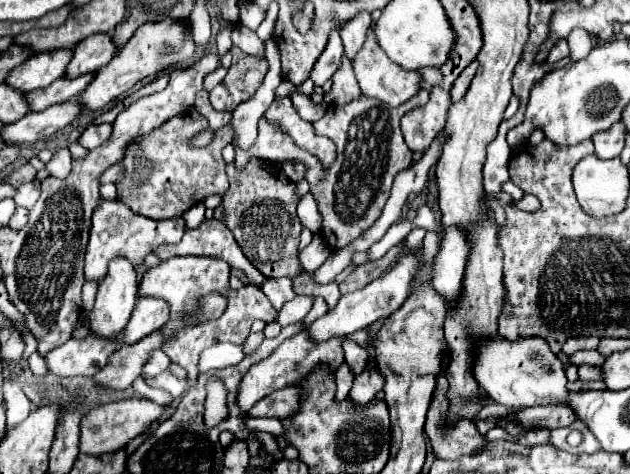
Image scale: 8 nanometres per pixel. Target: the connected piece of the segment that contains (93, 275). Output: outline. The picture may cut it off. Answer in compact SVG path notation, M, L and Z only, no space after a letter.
M102 199L92 215L92 229L90 229L88 249L86 249L86 267L84 267L86 279L92 279L92 281L104 279L108 263L114 257L126 257L134 267L142 267L144 257L148 253L154 253L156 247L160 247L162 243L178 243L182 239L186 229L184 229L184 221L180 219L182 217L154 221L142 215L136 215L118 199L114 201Z

